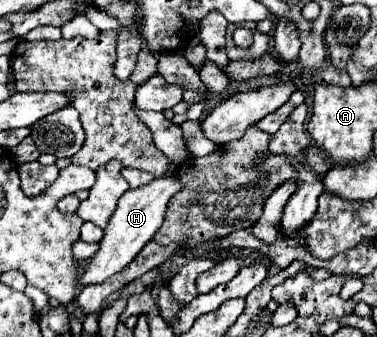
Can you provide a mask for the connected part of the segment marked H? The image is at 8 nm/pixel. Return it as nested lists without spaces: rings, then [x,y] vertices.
[[[170,171],[168,177],[162,179],[154,179],[152,183],[138,187],[138,189],[128,189],[120,201],[118,207],[114,211],[114,215],[108,221],[108,227],[104,229],[104,237],[100,241],[100,249],[96,251],[96,255],[88,261],[86,269],[80,273],[80,283],[86,285],[94,285],[94,283],[104,283],[108,277],[112,277],[114,273],[126,269],[134,257],[142,251],[142,247],[152,239],[152,235],[160,229],[162,221],[164,221],[164,211],[166,211],[166,203],[168,199],[180,189],[180,181],[176,179],[176,175]]]

